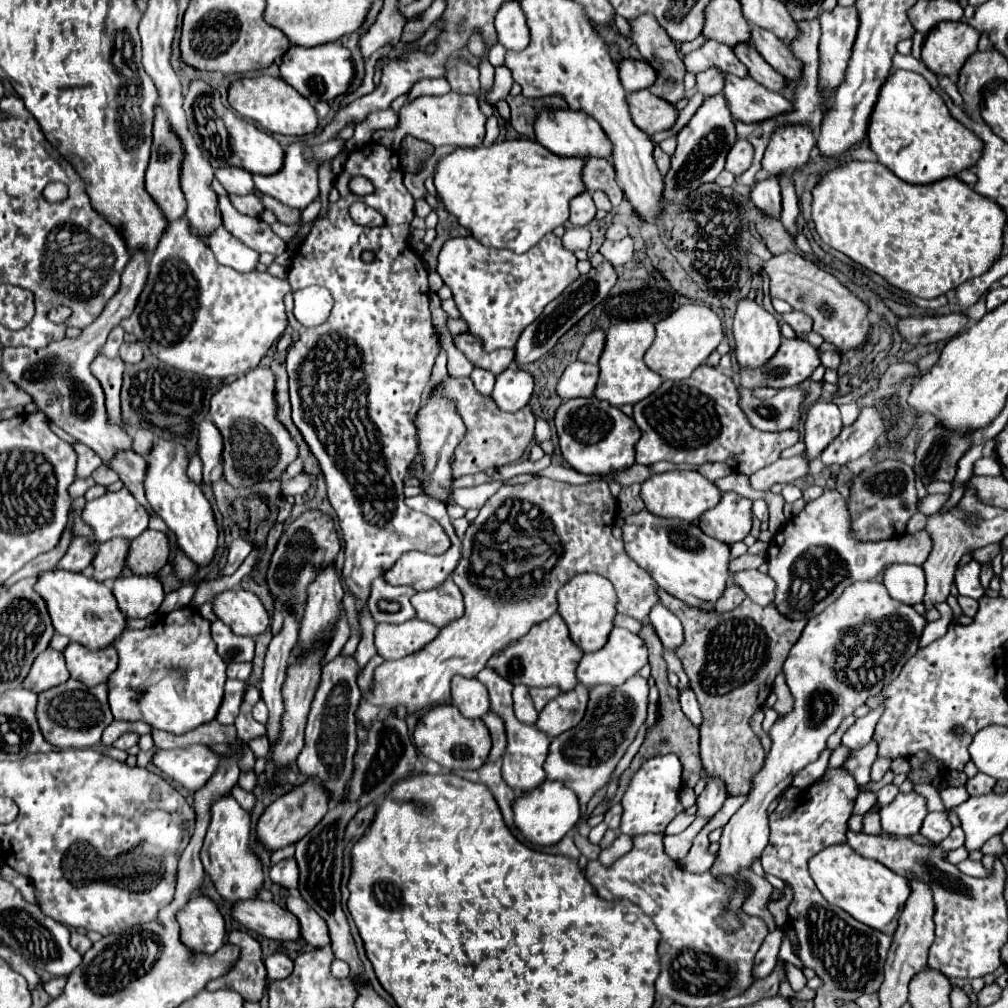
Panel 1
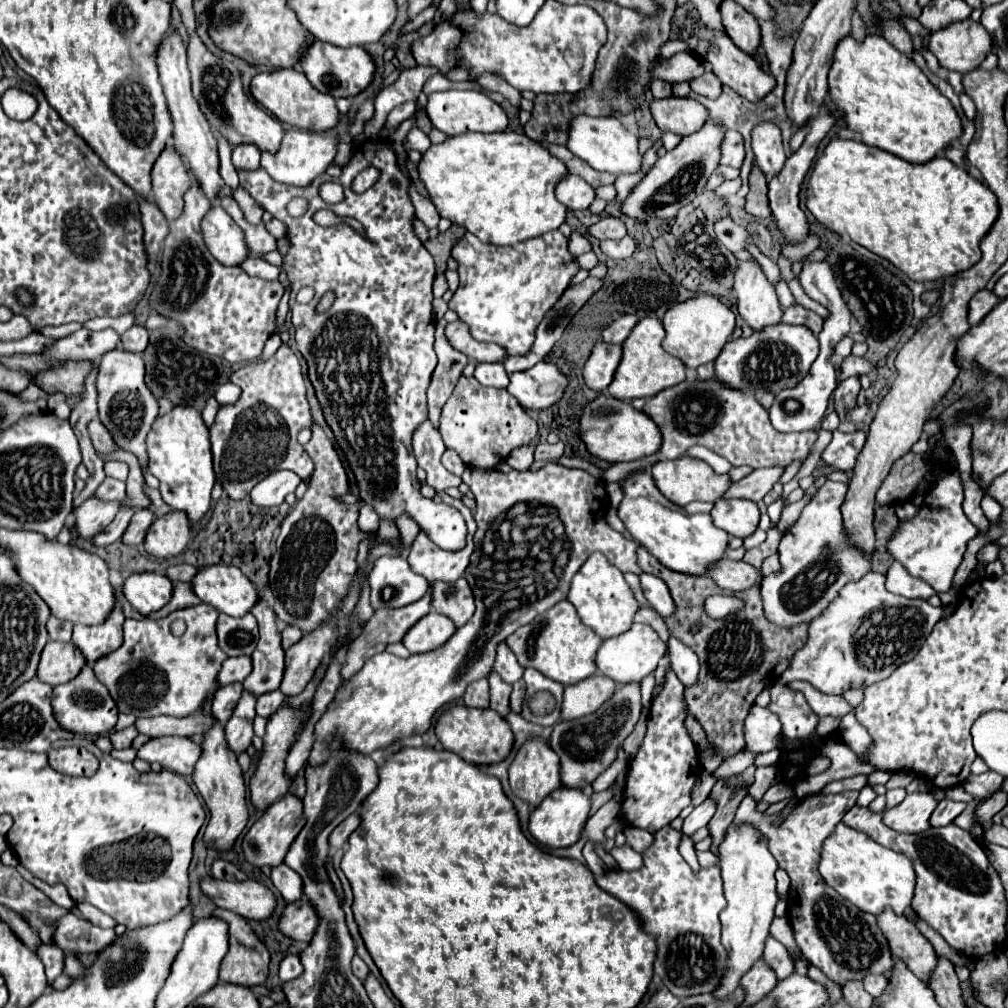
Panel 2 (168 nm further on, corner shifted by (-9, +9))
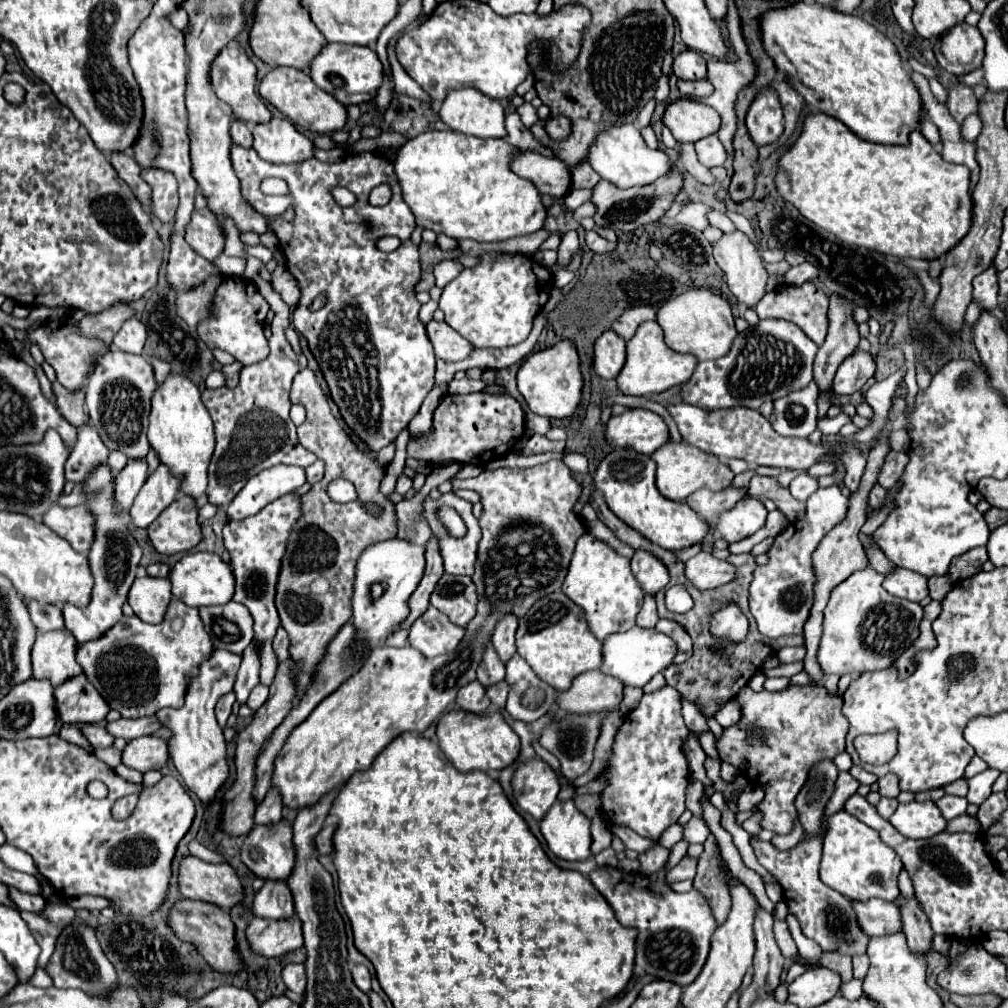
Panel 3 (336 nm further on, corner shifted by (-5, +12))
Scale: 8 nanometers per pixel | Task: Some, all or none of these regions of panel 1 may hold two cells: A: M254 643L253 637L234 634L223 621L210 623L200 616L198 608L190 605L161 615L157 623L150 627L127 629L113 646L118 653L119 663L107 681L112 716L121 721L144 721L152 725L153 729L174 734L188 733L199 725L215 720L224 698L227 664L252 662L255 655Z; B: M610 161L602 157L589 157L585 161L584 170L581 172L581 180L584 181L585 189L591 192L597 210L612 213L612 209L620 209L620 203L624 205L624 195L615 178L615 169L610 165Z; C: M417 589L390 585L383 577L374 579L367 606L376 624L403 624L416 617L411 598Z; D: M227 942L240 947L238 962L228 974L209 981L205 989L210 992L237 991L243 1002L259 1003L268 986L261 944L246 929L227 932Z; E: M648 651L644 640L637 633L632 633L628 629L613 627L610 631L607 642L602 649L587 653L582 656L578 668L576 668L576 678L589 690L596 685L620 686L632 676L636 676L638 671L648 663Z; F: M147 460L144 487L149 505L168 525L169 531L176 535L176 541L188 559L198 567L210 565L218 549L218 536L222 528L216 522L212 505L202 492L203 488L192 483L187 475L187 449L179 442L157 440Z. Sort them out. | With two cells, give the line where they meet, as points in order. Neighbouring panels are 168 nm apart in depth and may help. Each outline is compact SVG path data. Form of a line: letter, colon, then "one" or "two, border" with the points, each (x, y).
A: two, border (211, 623), (210, 636), (217, 653), (227, 663)
B: two, border (591, 192), (598, 189), (604, 192), (613, 207)
C: one
D: one
E: one
F: one

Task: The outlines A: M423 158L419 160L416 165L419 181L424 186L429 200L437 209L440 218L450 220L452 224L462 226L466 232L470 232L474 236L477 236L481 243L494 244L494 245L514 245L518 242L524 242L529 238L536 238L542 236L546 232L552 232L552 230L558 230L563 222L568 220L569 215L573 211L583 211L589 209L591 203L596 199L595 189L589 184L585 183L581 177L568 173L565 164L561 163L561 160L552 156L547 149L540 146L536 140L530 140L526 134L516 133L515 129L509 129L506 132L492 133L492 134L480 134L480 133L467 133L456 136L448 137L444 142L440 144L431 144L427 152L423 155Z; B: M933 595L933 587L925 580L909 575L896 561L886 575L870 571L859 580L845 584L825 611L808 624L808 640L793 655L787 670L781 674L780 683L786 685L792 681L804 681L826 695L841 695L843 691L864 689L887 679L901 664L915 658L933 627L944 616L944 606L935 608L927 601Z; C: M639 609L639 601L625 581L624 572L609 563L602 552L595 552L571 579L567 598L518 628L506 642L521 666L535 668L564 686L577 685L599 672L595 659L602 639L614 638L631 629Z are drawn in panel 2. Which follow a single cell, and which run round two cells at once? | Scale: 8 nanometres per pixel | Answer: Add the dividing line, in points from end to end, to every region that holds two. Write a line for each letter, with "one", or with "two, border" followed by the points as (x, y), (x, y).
A: two, border (567, 172), (555, 185), (553, 192), (569, 213)
B: two, border (886, 575), (883, 582), (889, 591), (905, 597), (919, 598), (926, 601)
C: two, border (566, 598), (576, 611), (578, 617), (602, 638)

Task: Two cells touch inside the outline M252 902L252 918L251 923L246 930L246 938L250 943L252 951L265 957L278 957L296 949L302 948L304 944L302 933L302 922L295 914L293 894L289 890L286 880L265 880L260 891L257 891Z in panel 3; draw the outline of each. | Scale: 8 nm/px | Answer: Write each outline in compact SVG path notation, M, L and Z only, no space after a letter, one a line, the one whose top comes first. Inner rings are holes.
M265 880L252 902L252 914L271 920L289 919L295 914L293 894L286 880Z
M296 914L289 919L252 918L246 930L252 951L265 957L278 957L304 944L302 922Z

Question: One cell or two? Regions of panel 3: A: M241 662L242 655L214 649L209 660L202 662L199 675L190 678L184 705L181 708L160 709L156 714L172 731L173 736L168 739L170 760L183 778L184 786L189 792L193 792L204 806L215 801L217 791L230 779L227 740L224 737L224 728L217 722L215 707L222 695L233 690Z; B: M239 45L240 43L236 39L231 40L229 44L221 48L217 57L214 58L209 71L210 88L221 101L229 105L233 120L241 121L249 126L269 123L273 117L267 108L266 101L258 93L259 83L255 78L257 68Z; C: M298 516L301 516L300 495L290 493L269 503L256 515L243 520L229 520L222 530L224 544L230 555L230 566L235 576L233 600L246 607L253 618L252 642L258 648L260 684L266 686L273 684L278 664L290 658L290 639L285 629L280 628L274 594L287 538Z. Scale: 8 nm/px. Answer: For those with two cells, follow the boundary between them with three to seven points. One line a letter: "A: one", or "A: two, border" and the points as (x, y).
A: one
B: one
C: two, border (279, 628), (275, 631), (271, 644), (279, 662)

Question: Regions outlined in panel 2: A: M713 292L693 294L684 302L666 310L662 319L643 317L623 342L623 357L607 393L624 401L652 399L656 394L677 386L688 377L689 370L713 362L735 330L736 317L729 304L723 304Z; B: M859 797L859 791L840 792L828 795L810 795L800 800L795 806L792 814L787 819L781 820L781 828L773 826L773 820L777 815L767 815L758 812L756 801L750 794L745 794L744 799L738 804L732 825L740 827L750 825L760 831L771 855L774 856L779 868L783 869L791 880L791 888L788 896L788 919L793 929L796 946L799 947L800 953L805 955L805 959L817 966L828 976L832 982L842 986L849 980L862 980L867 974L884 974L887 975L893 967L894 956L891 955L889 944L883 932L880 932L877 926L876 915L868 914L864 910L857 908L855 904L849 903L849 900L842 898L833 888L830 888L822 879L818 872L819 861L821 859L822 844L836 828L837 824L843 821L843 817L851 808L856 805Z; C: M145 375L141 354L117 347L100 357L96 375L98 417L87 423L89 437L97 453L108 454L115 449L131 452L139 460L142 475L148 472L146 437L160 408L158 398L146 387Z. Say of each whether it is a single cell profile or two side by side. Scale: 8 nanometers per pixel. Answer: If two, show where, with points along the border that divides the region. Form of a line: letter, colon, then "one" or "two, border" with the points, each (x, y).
A: two, border (662, 319), (665, 335), (661, 345), (678, 357), (687, 371)
B: one
C: two, border (98, 416), (98, 420), (109, 432), (116, 448)

